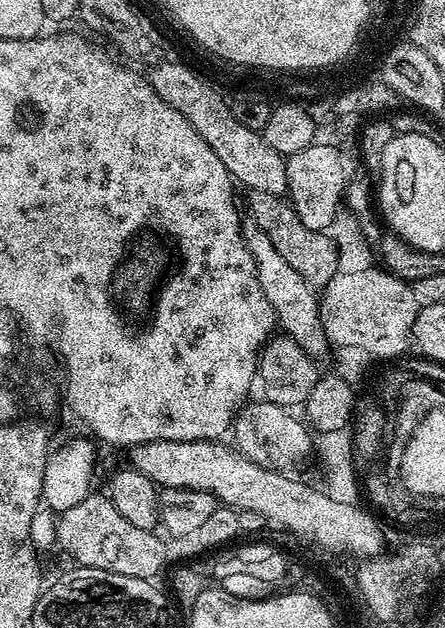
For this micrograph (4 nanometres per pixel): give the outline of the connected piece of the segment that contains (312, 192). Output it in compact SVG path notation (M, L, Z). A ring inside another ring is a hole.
M313 144L309 148L301 148L301 152L286 155L287 159L287 189L289 191L289 201L295 207L297 216L305 228L326 231L327 225L339 214L339 208L344 205L344 190L346 188L346 178L349 170L343 167L343 158L340 147L324 144Z

